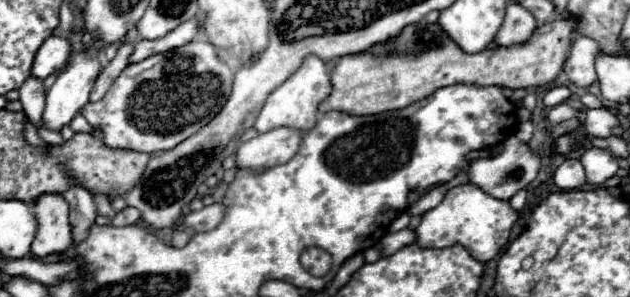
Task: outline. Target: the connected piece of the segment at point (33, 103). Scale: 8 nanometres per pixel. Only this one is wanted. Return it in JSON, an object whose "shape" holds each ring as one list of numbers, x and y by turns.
{"shape":[[29,77,21,87,19,87,19,101,23,103,23,109,29,117,29,121,35,125,37,133,41,139,47,139,47,141,57,141,61,139,57,131,49,131,43,127,43,109,45,109,45,89,43,89,43,81,41,79,35,79,35,77]]}

